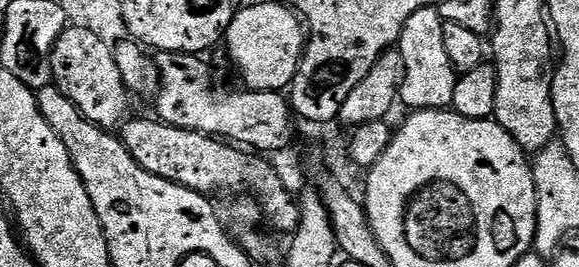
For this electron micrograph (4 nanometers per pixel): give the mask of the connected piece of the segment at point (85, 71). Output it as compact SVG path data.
M76 25L64 27L51 54L51 77L59 92L69 97L69 101L75 103L75 108L98 127L115 129L128 118L129 92L121 77L121 69L117 69L112 44L106 43L89 29Z

